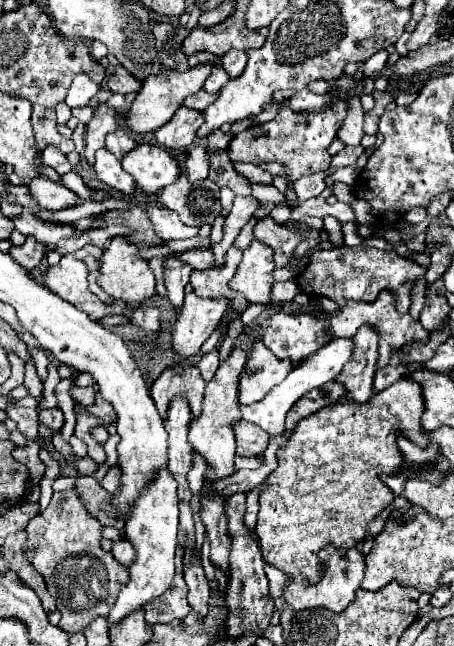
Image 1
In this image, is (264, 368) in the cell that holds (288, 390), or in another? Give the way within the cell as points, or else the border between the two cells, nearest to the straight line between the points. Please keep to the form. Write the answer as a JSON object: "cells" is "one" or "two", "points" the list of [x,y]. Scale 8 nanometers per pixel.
{"cells":"two","points":[[239,405],[252,405],[260,402],[260,400],[263,400],[268,395],[268,392],[274,389],[274,386],[283,382],[293,369]]}

